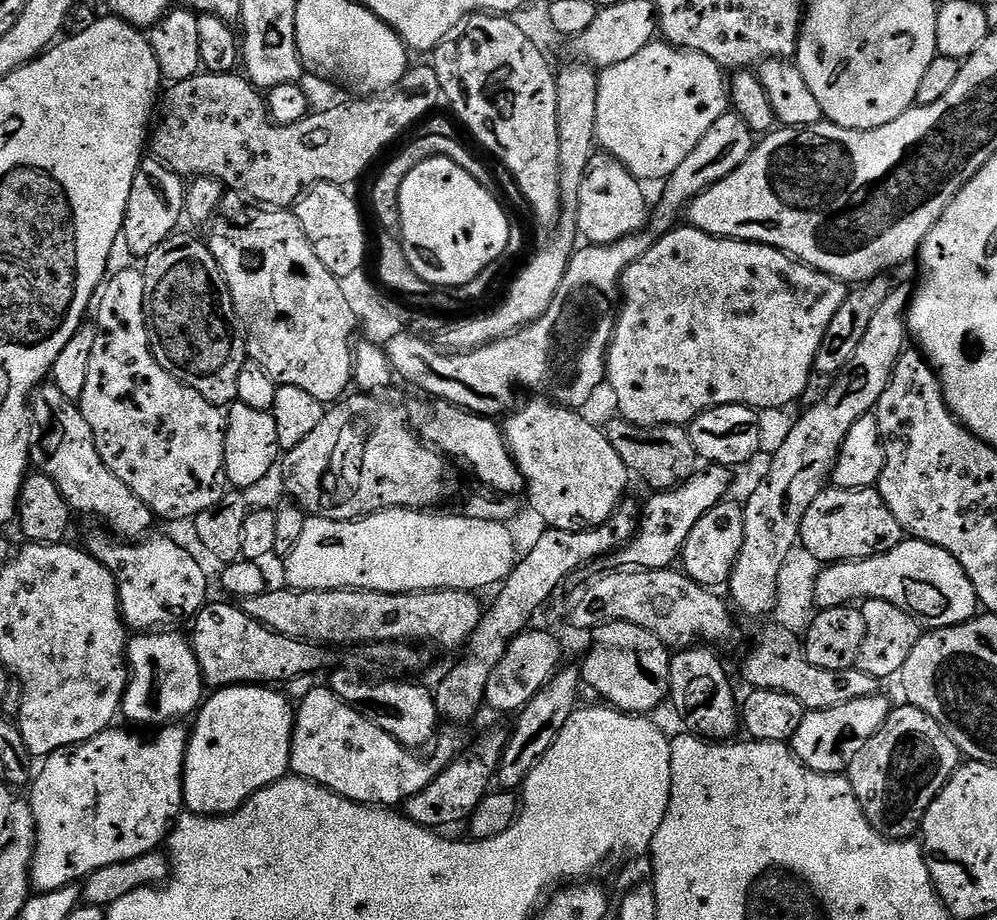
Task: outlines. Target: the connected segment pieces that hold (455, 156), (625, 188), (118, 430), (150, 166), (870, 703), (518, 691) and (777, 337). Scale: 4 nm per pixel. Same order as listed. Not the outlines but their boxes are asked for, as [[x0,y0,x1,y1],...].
[[372,132,496,230],[578,154,650,245],[78,267,226,522],[122,158,186,258],[790,694,890,774],[486,630,561,710],[606,226,849,430]]

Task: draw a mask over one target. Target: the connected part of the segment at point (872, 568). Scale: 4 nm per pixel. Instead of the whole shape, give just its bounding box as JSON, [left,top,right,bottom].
[816,538,978,630]

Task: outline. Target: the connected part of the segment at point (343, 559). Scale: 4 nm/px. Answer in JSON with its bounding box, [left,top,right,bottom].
[283,508,518,593]

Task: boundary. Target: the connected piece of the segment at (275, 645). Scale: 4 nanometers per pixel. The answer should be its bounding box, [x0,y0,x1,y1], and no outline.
[190,603,337,690]

